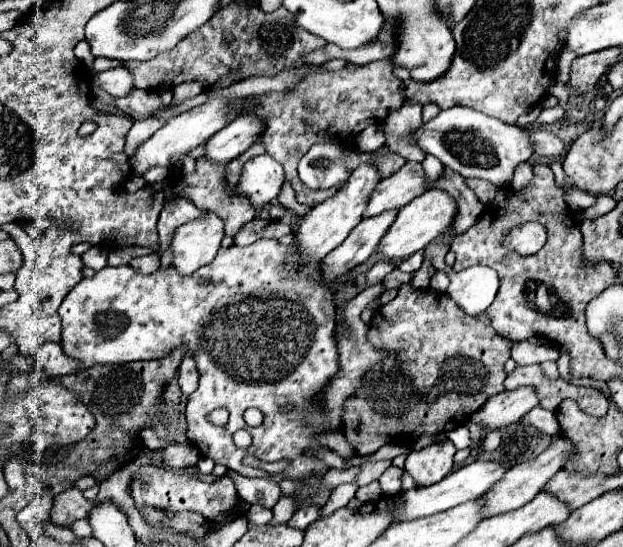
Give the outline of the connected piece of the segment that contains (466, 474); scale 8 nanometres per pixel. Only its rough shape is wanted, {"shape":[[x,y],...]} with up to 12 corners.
{"shape":[[475,460],[433,486],[401,492],[393,522],[483,496],[507,466]]}

